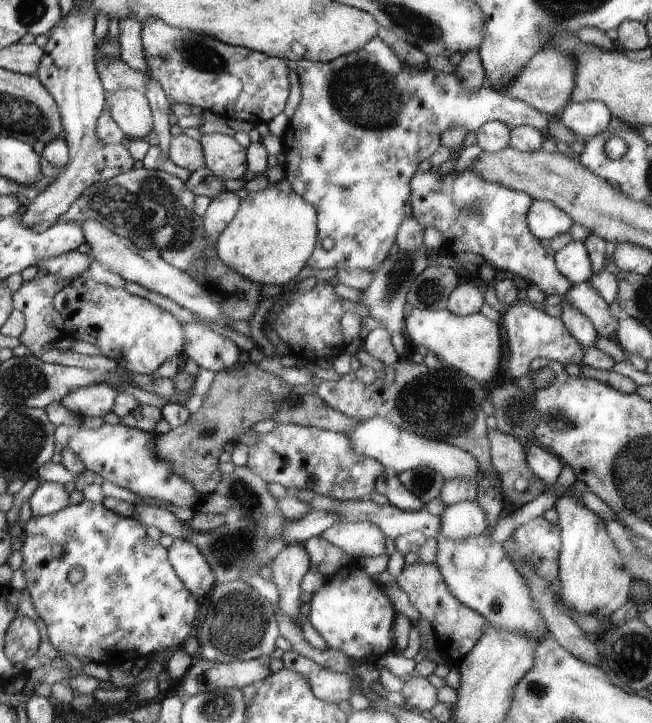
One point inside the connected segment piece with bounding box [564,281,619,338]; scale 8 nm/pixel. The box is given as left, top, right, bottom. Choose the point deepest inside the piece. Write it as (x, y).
(582, 296)

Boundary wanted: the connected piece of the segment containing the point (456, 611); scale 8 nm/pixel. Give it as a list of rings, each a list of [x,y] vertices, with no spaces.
[[[420,561],[406,565],[396,580],[410,599],[411,604],[418,609],[421,616],[426,618],[432,626],[438,652],[454,664],[462,662],[463,658],[475,648],[482,639],[487,628],[487,620],[460,599],[457,599],[447,585],[440,566],[435,563]]]

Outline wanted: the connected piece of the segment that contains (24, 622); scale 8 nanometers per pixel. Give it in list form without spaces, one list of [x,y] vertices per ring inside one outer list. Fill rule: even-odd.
[[[16,617],[6,634],[6,653],[13,661],[33,657],[40,646],[38,625],[28,617]]]

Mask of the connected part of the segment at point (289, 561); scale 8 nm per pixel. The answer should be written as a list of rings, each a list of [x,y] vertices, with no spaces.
[[[292,543],[285,546],[271,562],[269,566],[272,569],[272,582],[276,584],[280,594],[280,610],[284,614],[290,616],[292,621],[296,621],[300,625],[300,620],[296,620],[300,614],[300,596],[304,592],[300,587],[303,576],[309,571],[309,554],[306,552],[305,546],[302,543]]]

